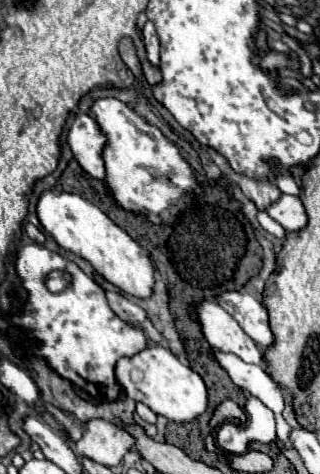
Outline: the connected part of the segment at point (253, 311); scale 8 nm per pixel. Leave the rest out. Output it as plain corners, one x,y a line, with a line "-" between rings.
225,291
217,295
217,303
241,325
241,329
261,347
273,343
273,335
269,329
269,315
265,307
245,291

